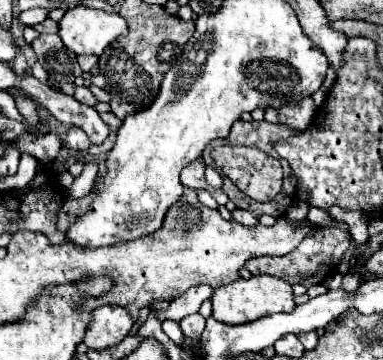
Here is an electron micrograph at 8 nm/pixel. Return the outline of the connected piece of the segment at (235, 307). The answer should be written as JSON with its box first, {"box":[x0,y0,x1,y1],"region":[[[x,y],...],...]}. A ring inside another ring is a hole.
{"box":[210,275,296,325],"region":[[[252,275],[250,279],[240,279],[236,283],[216,287],[210,301],[212,301],[212,309],[214,309],[212,317],[216,321],[232,323],[232,325],[248,323],[252,319],[258,319],[260,315],[282,313],[282,311],[288,313],[288,311],[292,311],[292,307],[296,307],[290,283],[284,283],[282,279],[272,277],[272,275]],[[254,311],[262,311],[262,313],[254,313]]]}

